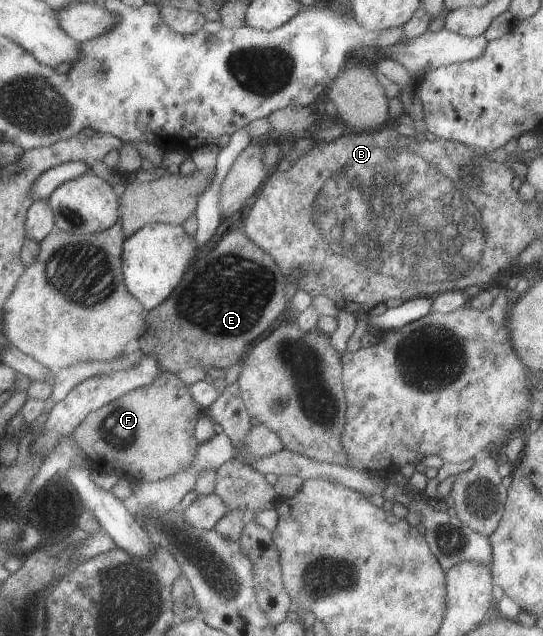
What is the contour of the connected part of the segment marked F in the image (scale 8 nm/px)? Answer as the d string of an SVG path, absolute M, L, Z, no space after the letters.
M162 371L154 383L137 387L93 411L72 436L92 459L93 469L130 480L155 482L189 468L197 459L200 443L196 429L202 414L189 385L176 373Z

